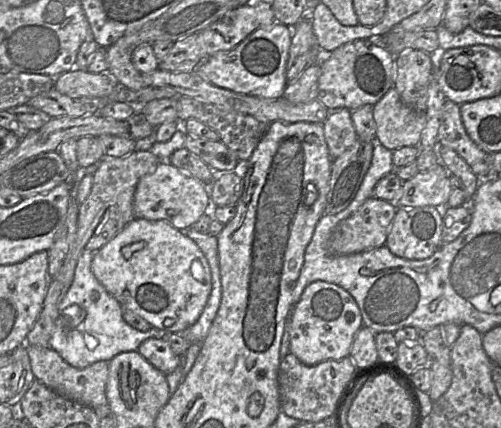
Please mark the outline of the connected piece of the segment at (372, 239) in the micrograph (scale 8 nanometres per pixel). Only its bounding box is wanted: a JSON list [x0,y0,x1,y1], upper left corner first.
[328,197,396,256]

